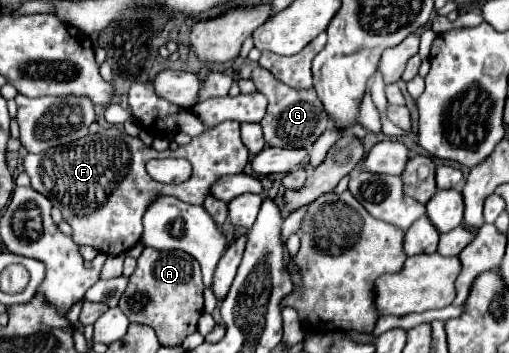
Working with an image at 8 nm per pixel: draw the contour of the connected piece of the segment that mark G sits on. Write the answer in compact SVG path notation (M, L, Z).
M255 67L251 73L251 79L253 79L255 87L269 99L267 113L261 119L263 137L265 137L267 145L285 147L285 149L311 149L311 145L319 137L317 129L327 129L331 123L331 117L327 115L315 89L291 89L285 83L281 83L279 79L275 79L263 67Z

